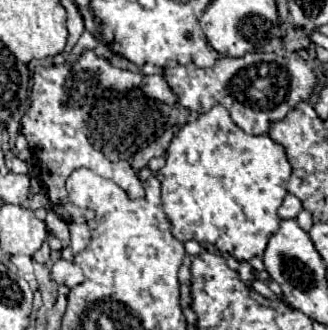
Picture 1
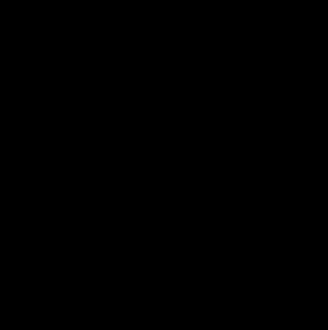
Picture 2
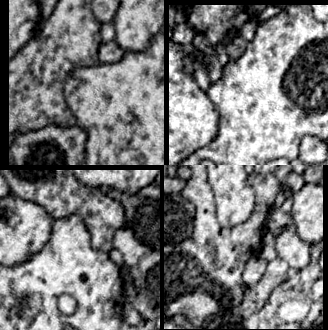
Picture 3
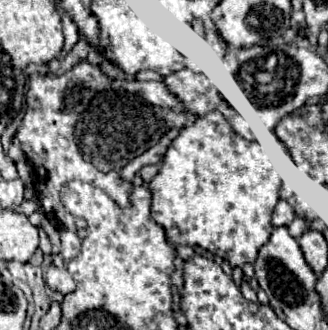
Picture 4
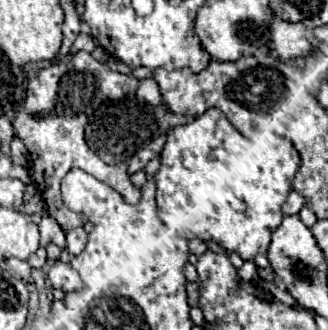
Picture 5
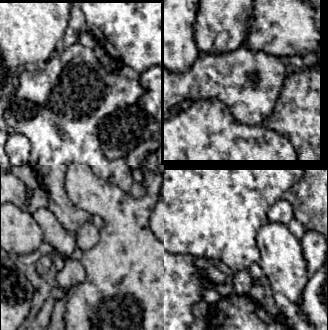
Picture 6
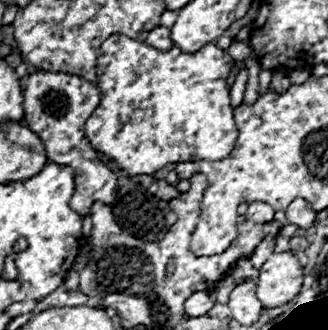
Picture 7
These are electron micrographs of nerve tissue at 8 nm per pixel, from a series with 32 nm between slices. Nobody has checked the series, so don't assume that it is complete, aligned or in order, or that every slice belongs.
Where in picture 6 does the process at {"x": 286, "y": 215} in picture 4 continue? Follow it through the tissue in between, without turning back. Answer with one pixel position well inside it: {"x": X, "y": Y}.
{"x": 282, "y": 212}

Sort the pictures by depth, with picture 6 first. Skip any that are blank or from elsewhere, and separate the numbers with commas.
6, 7, 3, 5, 1, 4

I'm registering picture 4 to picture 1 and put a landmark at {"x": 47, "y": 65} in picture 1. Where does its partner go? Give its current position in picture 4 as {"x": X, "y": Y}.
{"x": 42, "y": 70}

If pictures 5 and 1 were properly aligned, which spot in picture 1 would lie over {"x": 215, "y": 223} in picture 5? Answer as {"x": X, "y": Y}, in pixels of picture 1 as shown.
{"x": 211, "y": 227}

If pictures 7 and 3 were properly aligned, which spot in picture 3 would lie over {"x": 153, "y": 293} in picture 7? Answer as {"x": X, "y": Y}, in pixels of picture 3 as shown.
{"x": 208, "y": 282}

